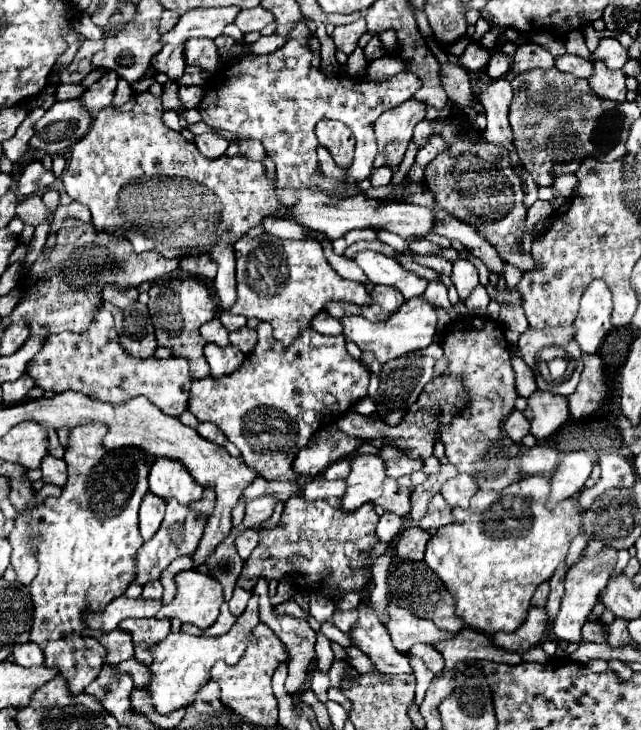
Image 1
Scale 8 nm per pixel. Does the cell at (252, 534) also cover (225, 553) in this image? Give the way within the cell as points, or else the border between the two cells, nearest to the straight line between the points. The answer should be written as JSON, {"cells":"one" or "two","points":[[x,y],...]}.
{"cells":"two","points":[[243,561],[243,559],[240,557],[240,555],[238,555],[238,552],[236,551],[235,542],[236,539],[247,528]]}

